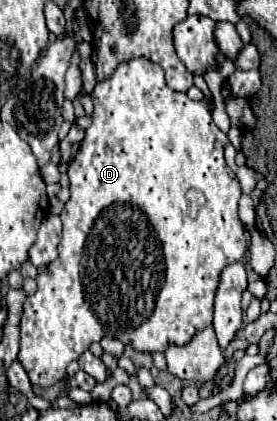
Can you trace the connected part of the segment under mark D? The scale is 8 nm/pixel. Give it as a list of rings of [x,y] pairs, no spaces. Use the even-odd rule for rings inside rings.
[[[133,58],[133,60],[121,62],[109,80],[99,82],[95,86],[95,90],[91,92],[91,100],[95,106],[93,122],[85,132],[85,140],[81,142],[77,156],[67,166],[71,198],[65,204],[65,210],[61,214],[63,236],[59,242],[59,256],[57,260],[49,262],[43,272],[39,272],[37,292],[25,300],[25,310],[21,314],[21,346],[19,346],[17,362],[25,368],[31,384],[41,386],[41,388],[47,388],[47,386],[53,386],[65,380],[67,364],[77,360],[79,354],[83,354],[89,348],[89,344],[99,342],[103,336],[117,338],[123,344],[129,344],[133,350],[149,352],[149,354],[165,352],[165,348],[171,344],[175,346],[187,344],[199,330],[209,326],[213,320],[213,298],[215,298],[223,268],[233,262],[241,262],[247,252],[245,228],[237,216],[237,202],[241,198],[241,186],[239,186],[235,172],[227,166],[223,158],[223,148],[227,146],[229,138],[213,124],[211,110],[205,102],[195,102],[187,98],[187,94],[171,90],[165,84],[161,66],[157,66],[155,62],[149,62],[147,58]]]

